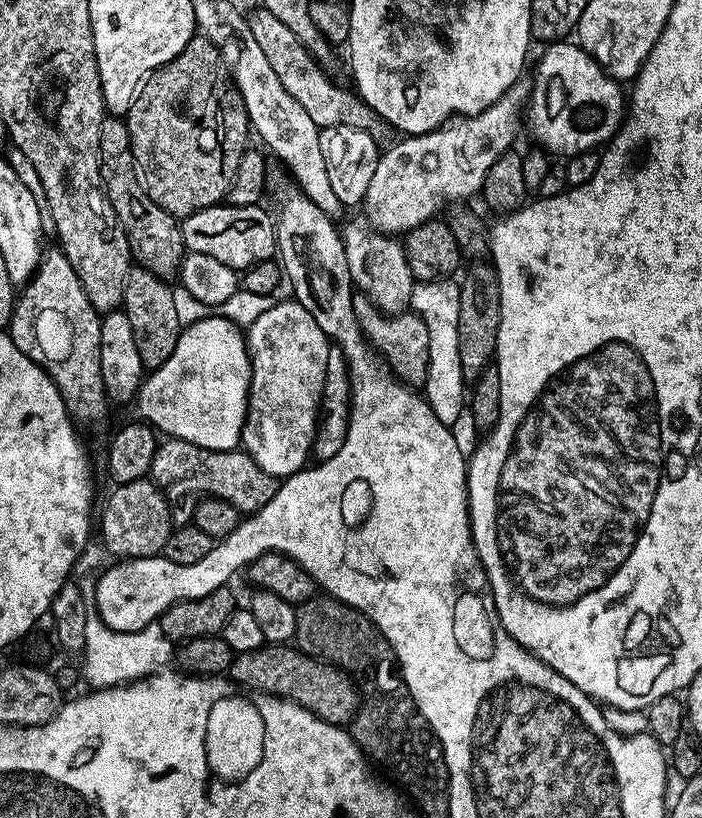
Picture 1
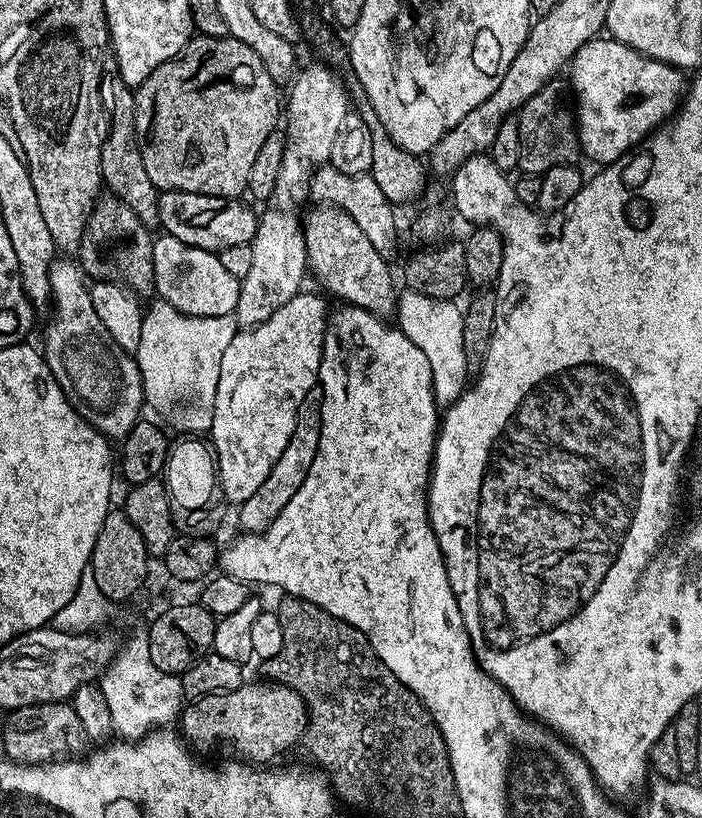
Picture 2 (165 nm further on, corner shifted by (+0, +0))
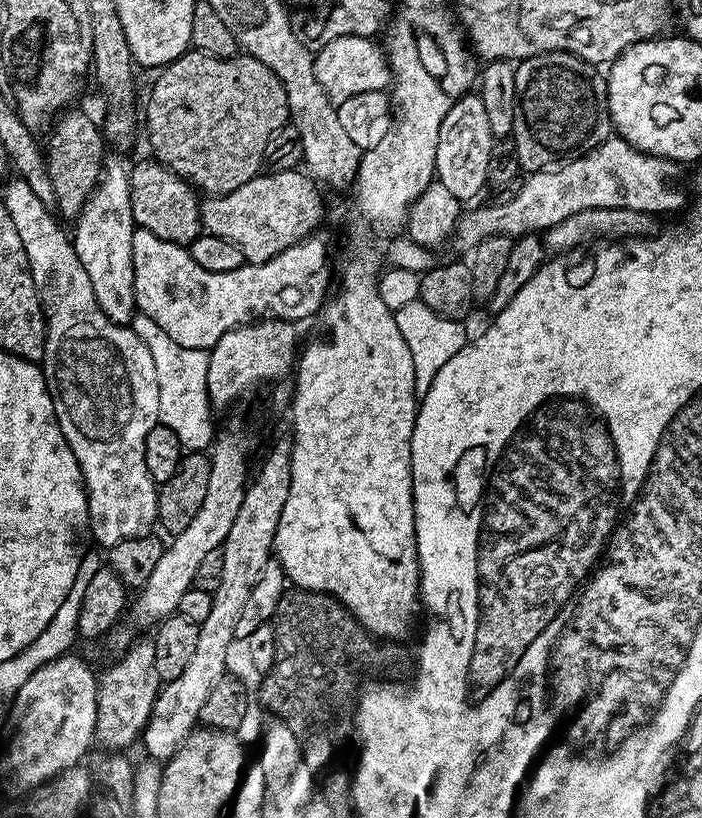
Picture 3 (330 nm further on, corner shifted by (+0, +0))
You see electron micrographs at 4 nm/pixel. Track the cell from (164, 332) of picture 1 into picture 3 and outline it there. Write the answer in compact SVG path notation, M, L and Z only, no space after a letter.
M61 111L55 117L56 125L48 136L48 148L46 144L46 163L50 174L50 186L54 186L56 208L61 217L69 218L80 215L82 206L88 201L89 194L100 178L102 161L106 156L106 141L101 125L97 121L95 124L84 112L72 111Z

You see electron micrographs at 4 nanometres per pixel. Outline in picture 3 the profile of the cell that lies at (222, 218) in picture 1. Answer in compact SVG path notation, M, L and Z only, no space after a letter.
M155 158L147 159L131 165L128 173L132 219L139 227L158 238L169 240L172 244L187 246L202 232L201 201L196 200L197 193L188 181L181 180L171 170L159 164Z

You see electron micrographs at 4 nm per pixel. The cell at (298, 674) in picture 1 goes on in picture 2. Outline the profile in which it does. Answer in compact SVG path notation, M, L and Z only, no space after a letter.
M245 682L238 690L210 694L191 701L178 717L183 739L197 753L212 752L219 744L225 744L230 751L240 755L237 757L256 766L267 765L264 764L267 760L274 759L291 744L299 745L304 739L308 722L308 708L304 700L285 684L263 683Z

